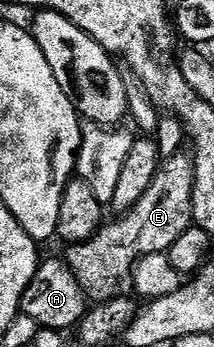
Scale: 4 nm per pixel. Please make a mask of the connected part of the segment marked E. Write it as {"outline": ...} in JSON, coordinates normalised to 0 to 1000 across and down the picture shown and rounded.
{"outline":[[[879,438],[822,441],[808,452],[776,452],[734,490],[724,516],[687,550],[668,550],[668,573],[631,585],[603,611],[570,614],[542,631],[477,646],[467,666],[421,695],[388,706],[322,706],[294,732],[304,767],[341,784],[369,827],[397,841],[421,870],[467,873],[570,853],[579,827],[617,801],[621,772],[659,744],[710,729],[785,729],[790,715],[864,666],[902,648],[902,458]]]}

